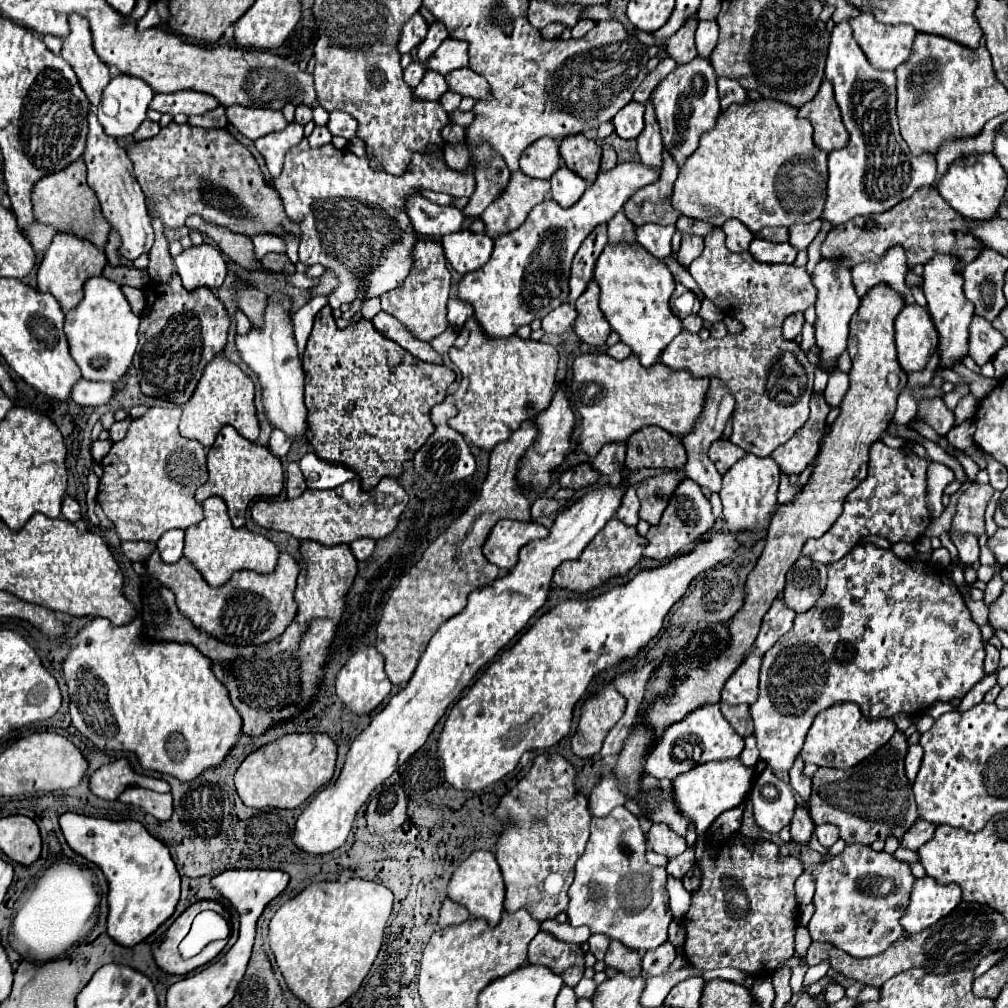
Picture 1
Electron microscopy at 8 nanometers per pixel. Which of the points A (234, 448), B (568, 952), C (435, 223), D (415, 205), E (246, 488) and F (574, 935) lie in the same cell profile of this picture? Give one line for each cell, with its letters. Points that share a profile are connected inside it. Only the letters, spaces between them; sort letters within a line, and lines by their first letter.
A E
B
C D
F

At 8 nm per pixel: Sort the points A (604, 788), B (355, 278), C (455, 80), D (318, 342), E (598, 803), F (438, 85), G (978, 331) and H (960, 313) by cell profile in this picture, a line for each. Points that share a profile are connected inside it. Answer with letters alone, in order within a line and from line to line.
A E
B
C
D
F
G
H

